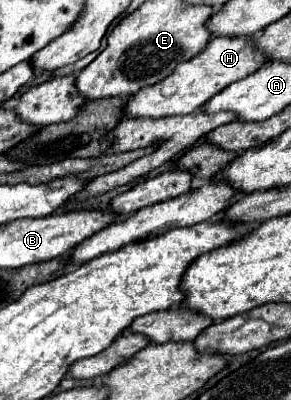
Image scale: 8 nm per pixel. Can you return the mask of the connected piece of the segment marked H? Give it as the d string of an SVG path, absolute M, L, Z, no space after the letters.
M211 38L201 54L181 62L167 78L159 80L157 84L145 86L133 94L123 108L123 118L165 118L191 114L211 96L253 74L259 66L263 64L259 64L259 56L251 52L251 38Z

